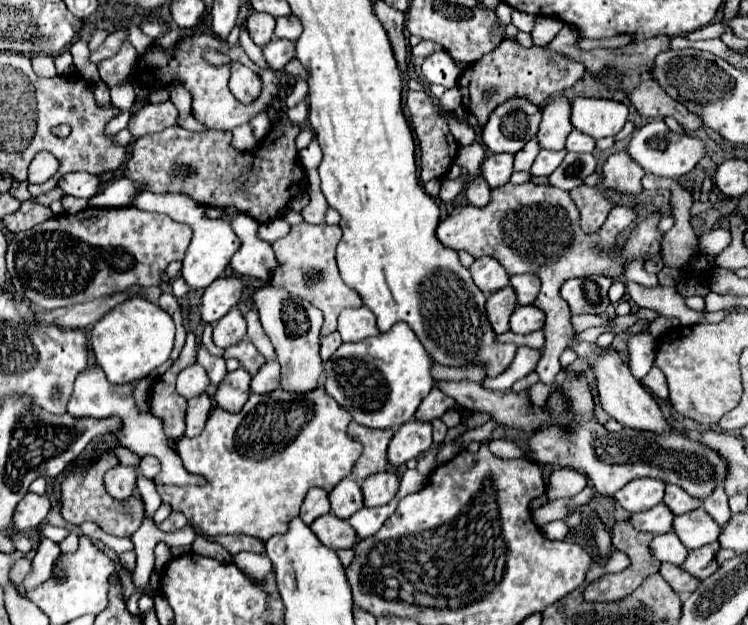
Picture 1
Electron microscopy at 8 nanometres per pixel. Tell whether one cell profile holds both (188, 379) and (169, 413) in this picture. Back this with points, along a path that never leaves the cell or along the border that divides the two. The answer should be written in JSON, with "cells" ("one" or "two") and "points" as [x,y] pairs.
{"cells":"two","points":[[187,400],[176,391],[176,379],[181,370],[184,370],[187,366],[192,366],[193,364],[197,363]]}

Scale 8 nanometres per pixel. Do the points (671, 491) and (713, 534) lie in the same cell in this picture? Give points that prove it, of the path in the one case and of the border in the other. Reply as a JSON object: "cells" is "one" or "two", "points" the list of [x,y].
{"cells":"two","points":[[675,515],[680,516],[681,514],[686,514],[687,512],[691,512],[691,510],[696,510],[697,508],[702,507]]}

